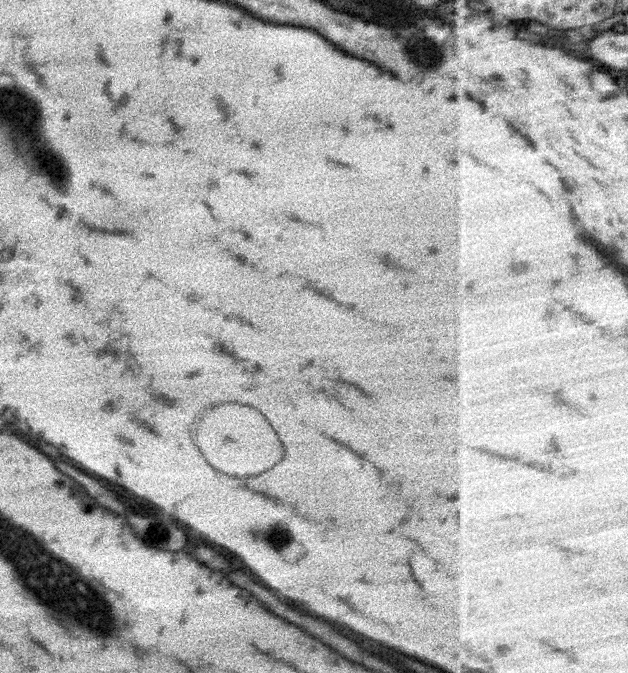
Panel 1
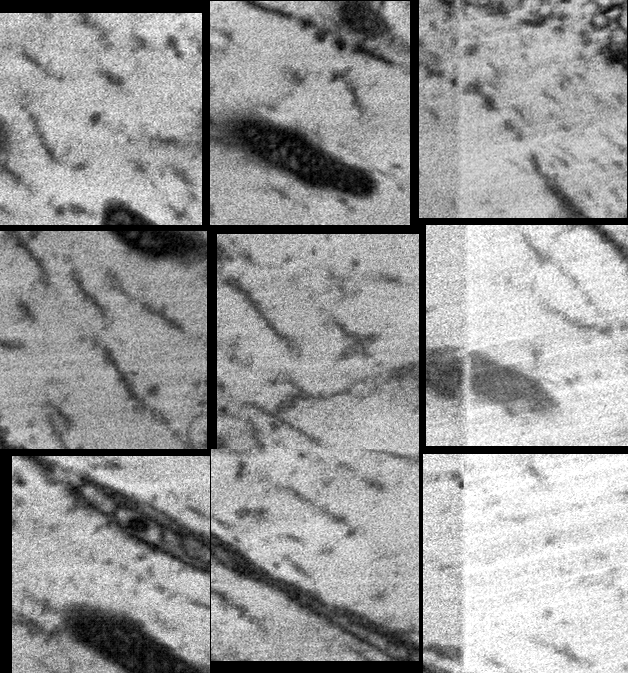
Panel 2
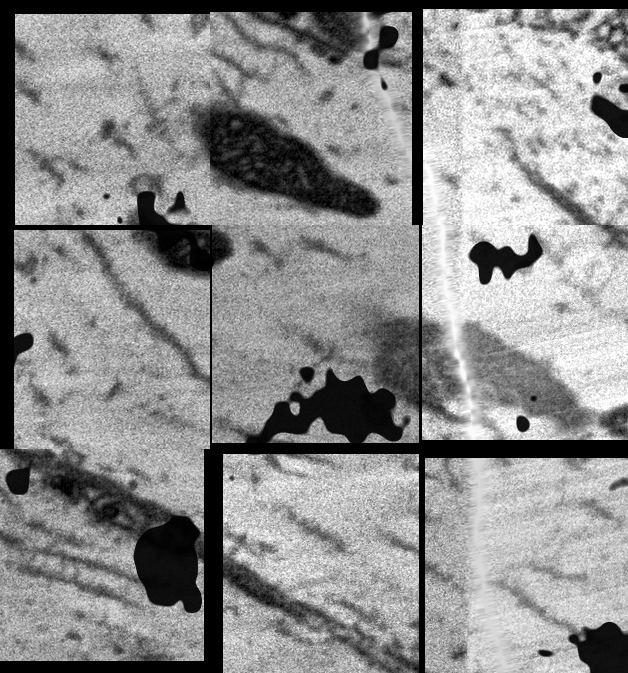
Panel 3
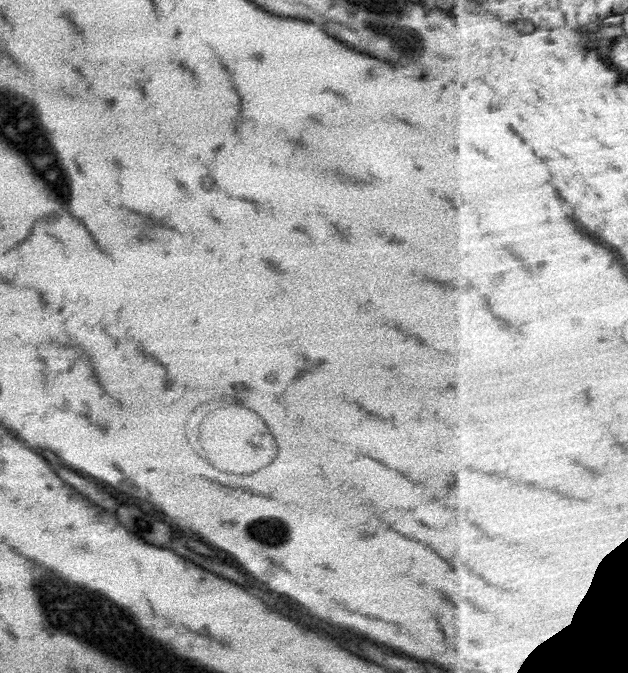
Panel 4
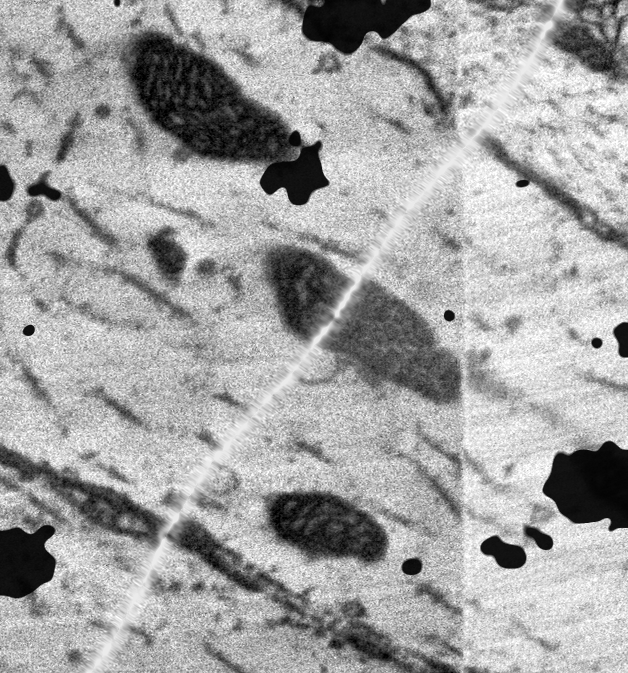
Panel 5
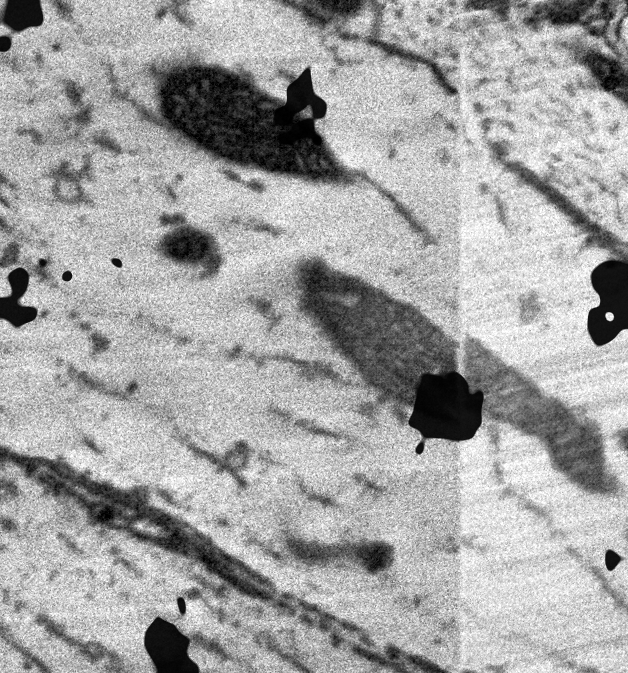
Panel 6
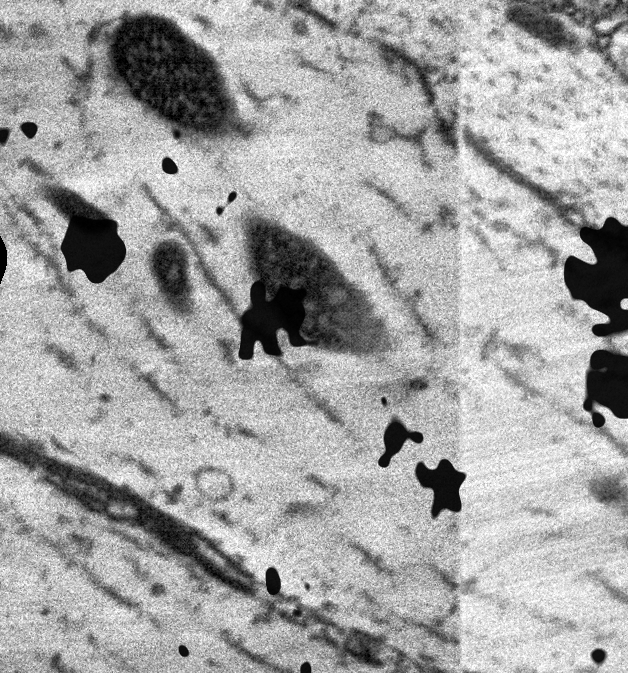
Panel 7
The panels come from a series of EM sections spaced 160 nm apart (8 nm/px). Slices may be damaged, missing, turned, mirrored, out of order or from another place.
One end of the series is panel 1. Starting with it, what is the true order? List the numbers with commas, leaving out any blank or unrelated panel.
1, 4, 2, 3, 6, 5, 7

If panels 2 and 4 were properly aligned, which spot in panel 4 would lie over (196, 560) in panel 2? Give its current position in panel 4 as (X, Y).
(185, 553)

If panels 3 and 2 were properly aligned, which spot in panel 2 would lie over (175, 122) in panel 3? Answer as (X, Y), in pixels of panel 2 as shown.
(152, 114)

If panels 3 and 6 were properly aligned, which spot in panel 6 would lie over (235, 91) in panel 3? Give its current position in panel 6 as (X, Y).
(241, 73)

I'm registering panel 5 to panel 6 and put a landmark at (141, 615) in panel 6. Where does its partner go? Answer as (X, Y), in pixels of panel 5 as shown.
(142, 609)

